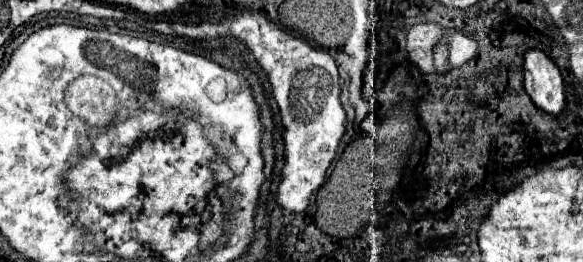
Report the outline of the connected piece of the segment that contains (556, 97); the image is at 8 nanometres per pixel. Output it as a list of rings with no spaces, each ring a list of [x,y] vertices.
[[[530,50],[524,60],[524,88],[538,110],[560,118],[564,100],[564,82],[554,62],[540,50]]]

